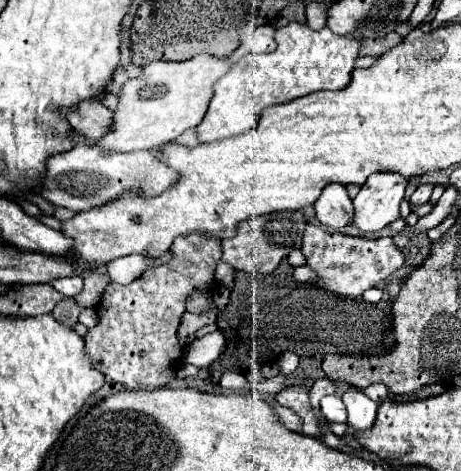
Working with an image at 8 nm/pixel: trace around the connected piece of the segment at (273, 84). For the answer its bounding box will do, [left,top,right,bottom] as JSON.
[196,21,360,143]

